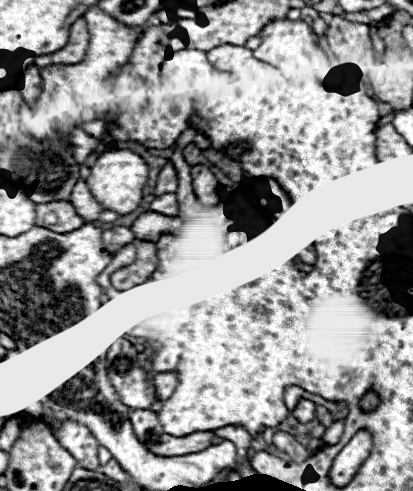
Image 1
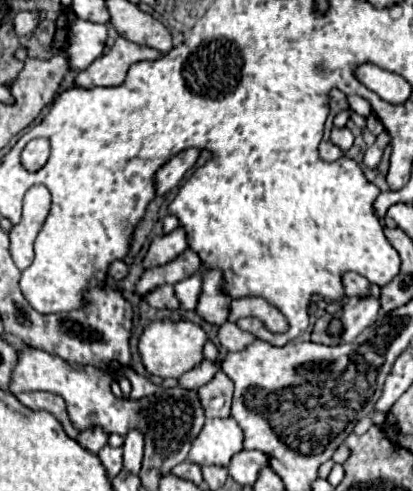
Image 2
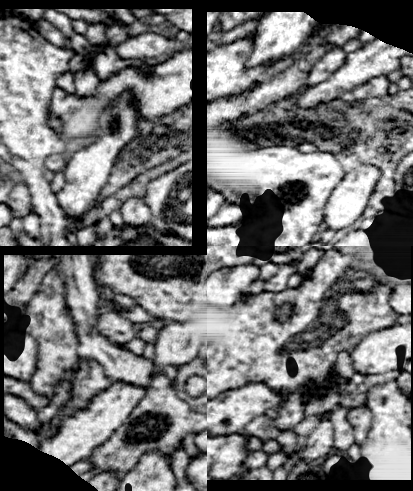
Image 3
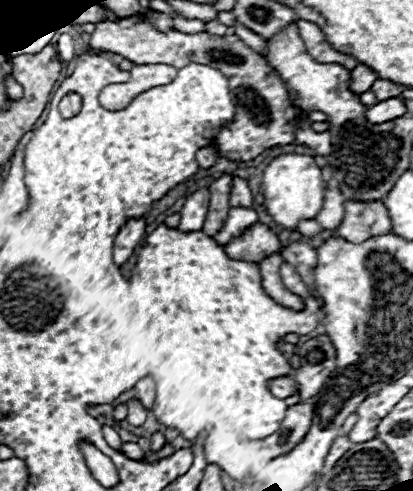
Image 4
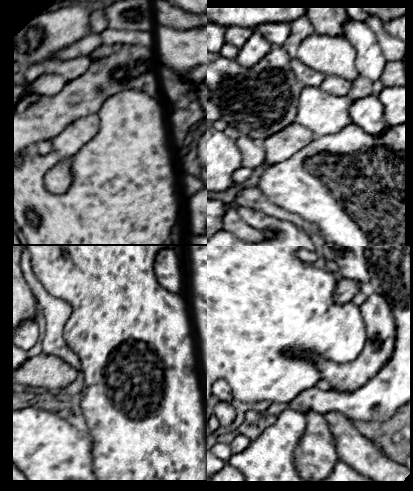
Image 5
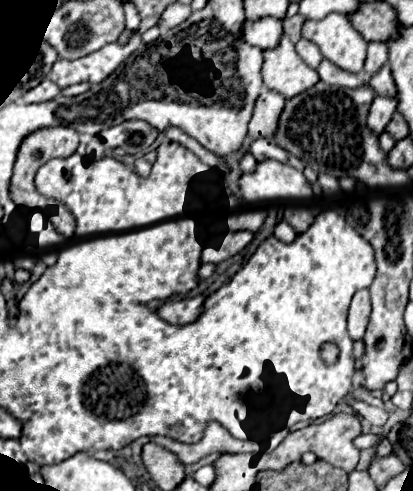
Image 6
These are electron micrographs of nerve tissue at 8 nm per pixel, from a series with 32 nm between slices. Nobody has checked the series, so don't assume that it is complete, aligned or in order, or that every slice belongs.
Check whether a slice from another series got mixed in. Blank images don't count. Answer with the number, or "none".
3

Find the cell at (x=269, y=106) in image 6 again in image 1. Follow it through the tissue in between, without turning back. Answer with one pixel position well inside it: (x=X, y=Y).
(x=58, y=215)

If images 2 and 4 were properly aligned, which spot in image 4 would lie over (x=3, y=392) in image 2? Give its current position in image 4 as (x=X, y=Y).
(x=295, y=8)

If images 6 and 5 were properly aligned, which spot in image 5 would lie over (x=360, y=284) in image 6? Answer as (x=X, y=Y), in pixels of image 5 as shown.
(x=106, y=123)

